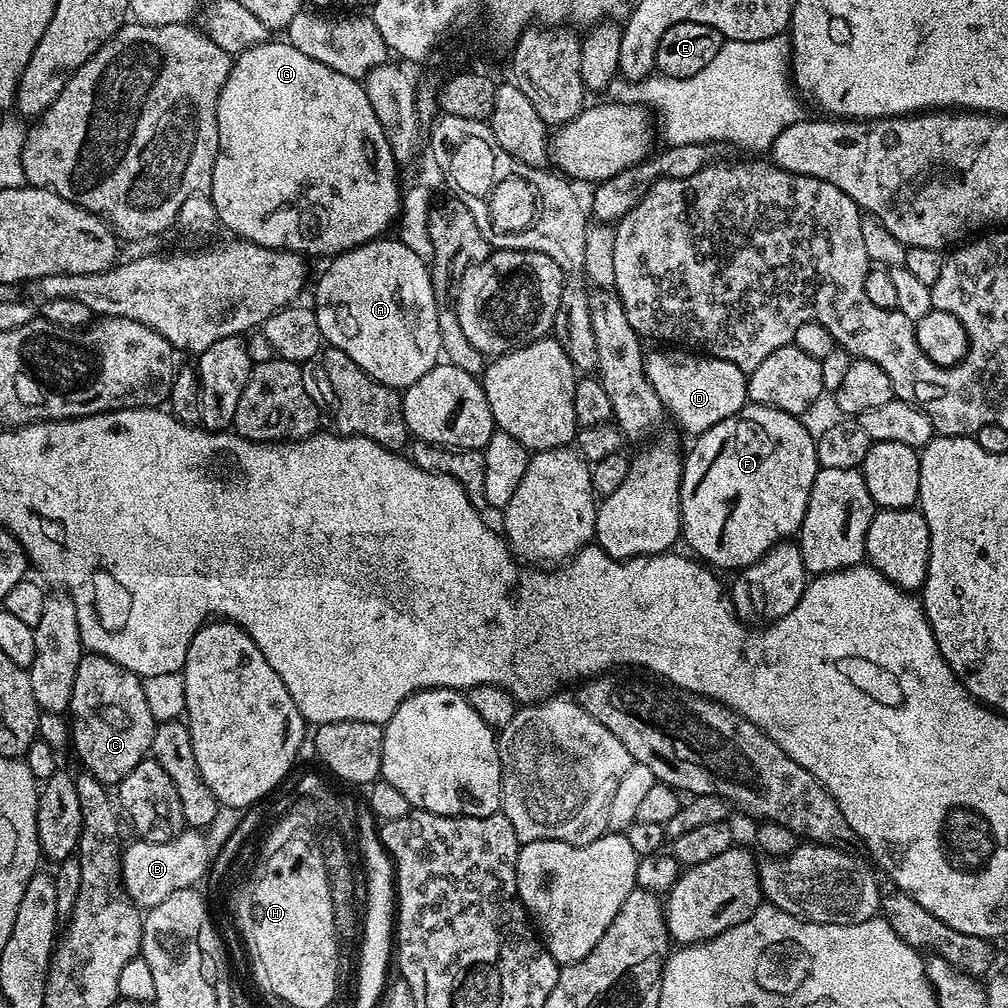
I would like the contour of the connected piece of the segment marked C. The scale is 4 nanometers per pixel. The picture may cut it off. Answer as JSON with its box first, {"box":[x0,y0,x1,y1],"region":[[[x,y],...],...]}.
{"box":[70,654,157,786],"region":[[[95,654],[81,655],[78,674],[74,674],[74,690],[70,698],[71,747],[76,747],[76,756],[81,760],[83,771],[101,780],[105,786],[119,786],[122,778],[138,766],[151,753],[152,739],[157,721],[150,714],[150,706],[146,706],[144,682],[135,672],[118,666],[118,662],[110,662],[110,658]]]}

